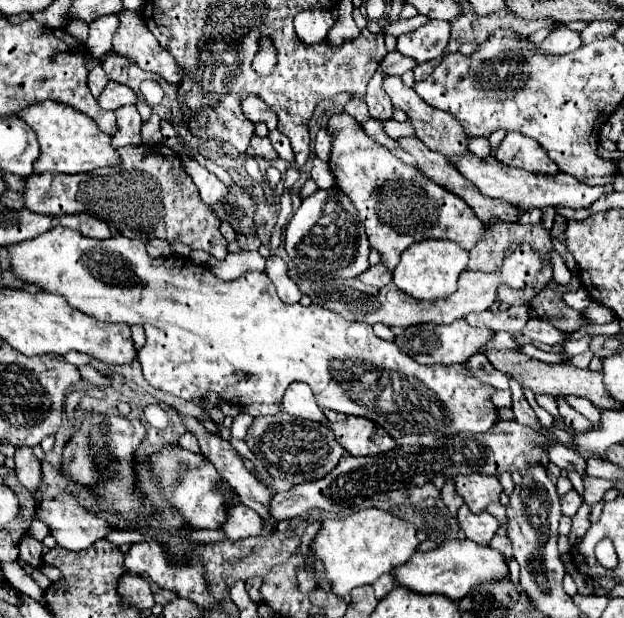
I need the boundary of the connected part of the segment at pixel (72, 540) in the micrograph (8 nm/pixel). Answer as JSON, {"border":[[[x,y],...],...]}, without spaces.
{"border":[[[65,491],[61,497],[57,499],[45,499],[41,503],[41,507],[37,509],[37,519],[43,521],[49,527],[49,535],[55,537],[57,545],[69,551],[79,551],[79,549],[87,549],[89,545],[93,545],[97,539],[107,537],[111,531],[115,531],[113,527],[109,527],[99,515],[91,513],[91,509],[87,509],[83,503],[79,503],[79,499],[75,495],[71,495],[71,491]]]}

